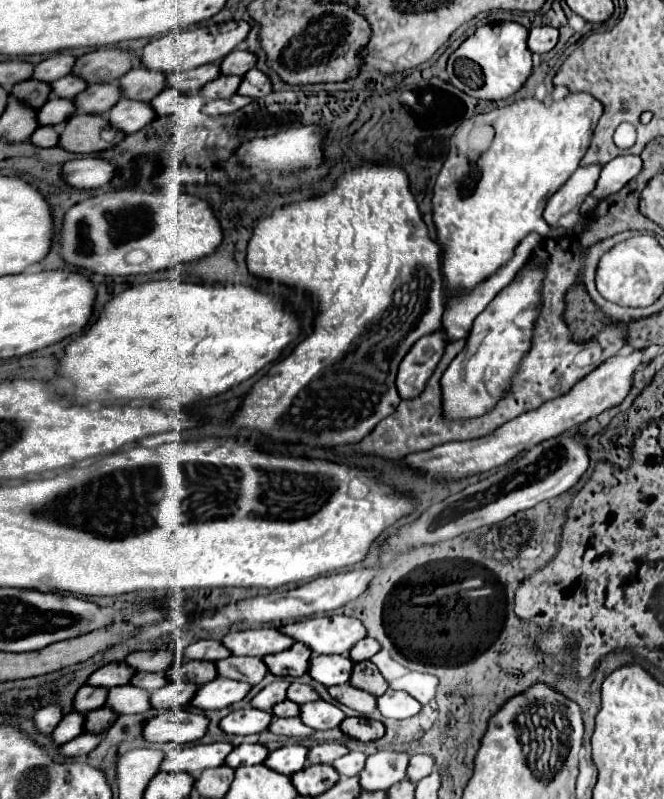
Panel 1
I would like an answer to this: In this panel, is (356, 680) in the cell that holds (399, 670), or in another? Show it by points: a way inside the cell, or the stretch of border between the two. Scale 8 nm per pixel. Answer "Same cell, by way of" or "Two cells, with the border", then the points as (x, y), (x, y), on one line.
Two cells, with the border (371, 660), (377, 665), (381, 675), (390, 684)

